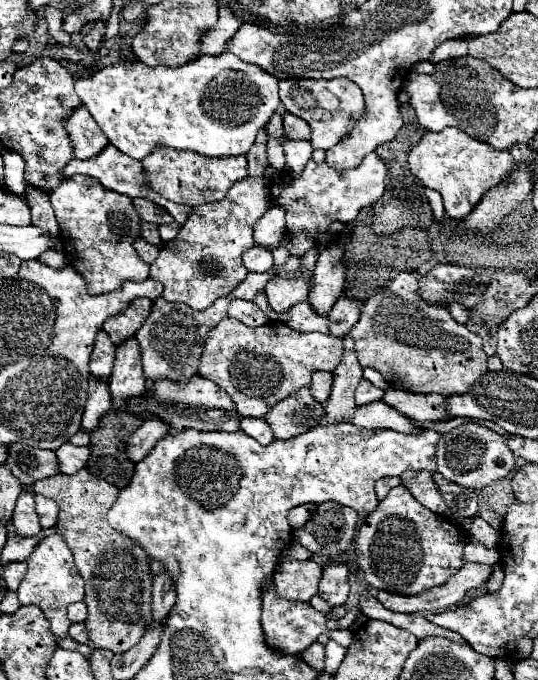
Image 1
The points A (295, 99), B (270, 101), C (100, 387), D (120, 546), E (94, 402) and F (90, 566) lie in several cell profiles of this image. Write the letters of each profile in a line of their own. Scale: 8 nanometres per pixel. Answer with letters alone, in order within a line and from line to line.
A
B
C E
D F

